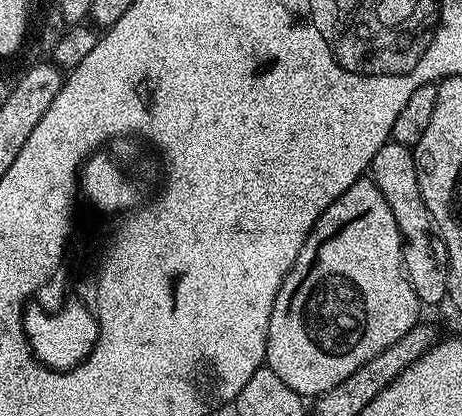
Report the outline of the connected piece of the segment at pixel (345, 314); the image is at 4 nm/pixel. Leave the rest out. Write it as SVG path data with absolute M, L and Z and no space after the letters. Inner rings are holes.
M363 176L355 183L351 183L351 187L347 187L347 191L343 191L343 195L339 195L339 199L335 199L335 203L327 207L327 211L323 211L323 215L307 235L303 243L303 251L299 251L299 259L295 259L291 271L283 279L279 287L279 295L275 295L275 307L271 307L265 365L271 371L275 371L275 375L279 375L279 379L283 379L287 387L291 387L291 391L295 391L300 397L306 399L316 399L322 393L331 391L331 387L339 387L339 383L343 383L347 375L359 371L359 367L363 367L367 359L375 359L375 355L387 351L387 347L391 347L395 339L403 339L403 335L407 335L407 331L411 331L411 327L418 324L417 312L422 312L422 309L423 306L417 300L415 291L405 274L405 264L401 254L401 236L399 227L395 223L395 215L391 215L391 207L387 207L387 199L383 199L383 191L379 191L379 187L368 176Z

